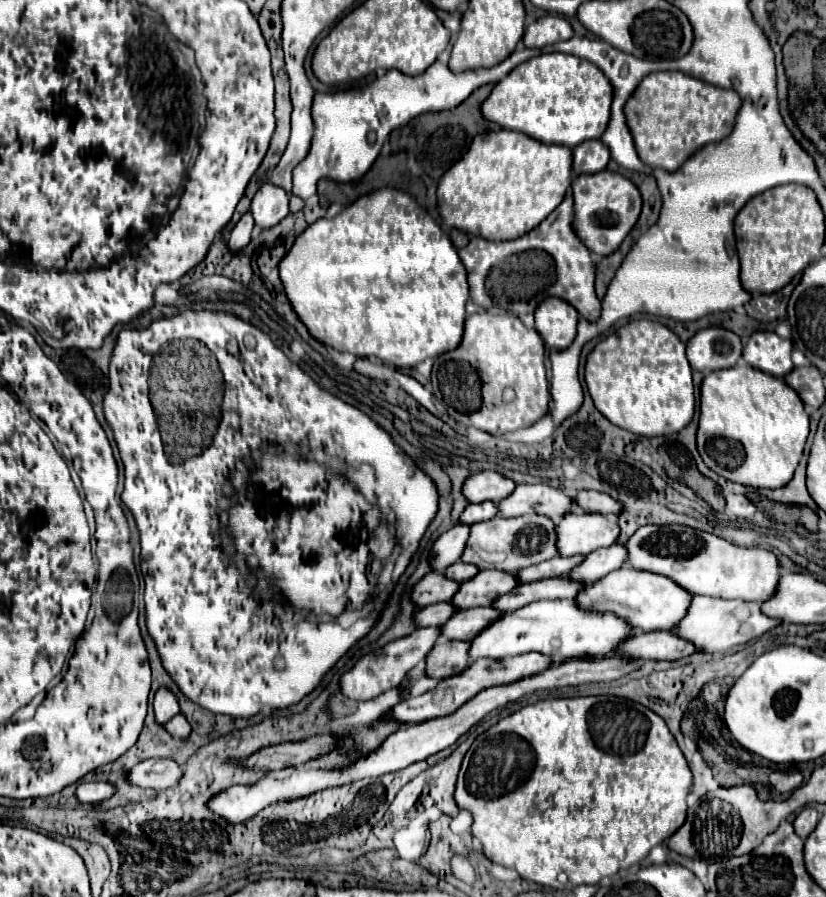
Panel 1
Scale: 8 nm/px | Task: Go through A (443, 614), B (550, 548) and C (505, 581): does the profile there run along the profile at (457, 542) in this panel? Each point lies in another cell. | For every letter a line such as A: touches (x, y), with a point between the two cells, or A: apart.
A: apart
B: touches (465, 542)
C: apart

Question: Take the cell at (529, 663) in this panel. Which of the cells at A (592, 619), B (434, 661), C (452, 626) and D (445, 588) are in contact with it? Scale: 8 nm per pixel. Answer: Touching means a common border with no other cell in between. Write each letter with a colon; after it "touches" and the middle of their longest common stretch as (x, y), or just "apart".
A: touches (524, 653)
B: touches (453, 674)
C: apart
D: apart

